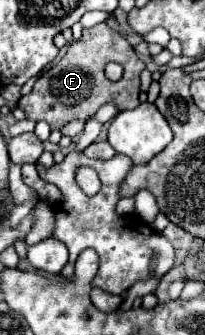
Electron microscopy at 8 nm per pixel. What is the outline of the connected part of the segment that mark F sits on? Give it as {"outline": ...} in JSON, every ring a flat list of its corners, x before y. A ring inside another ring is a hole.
{"outline":[[97,24,83,30,79,42,69,44,67,54,51,70,43,72,31,94,23,96,17,106,25,112,29,120,45,120,53,130,61,130,71,120,91,118,103,104,113,102,119,110,133,110,139,106,139,74,145,68,143,60,137,56,133,46,119,32,111,30,107,24],[119,62,125,68,125,74,119,82,105,78,105,64]]}

